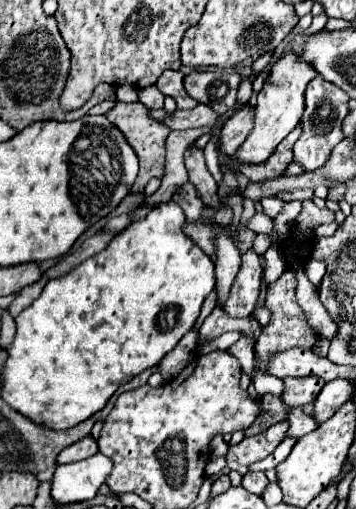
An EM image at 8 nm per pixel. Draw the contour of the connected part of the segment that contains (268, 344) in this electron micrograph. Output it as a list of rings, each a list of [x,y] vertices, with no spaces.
[[[286,269],[286,273],[278,281],[268,285],[266,305],[268,305],[272,315],[270,315],[268,325],[262,327],[262,333],[260,333],[260,337],[256,341],[256,347],[254,347],[254,353],[256,353],[256,359],[258,359],[262,371],[266,371],[266,365],[270,363],[270,357],[274,353],[278,353],[282,349],[288,349],[288,347],[306,347],[306,349],[310,349],[316,343],[318,335],[308,325],[306,315],[302,313],[300,305],[294,299],[294,287],[296,287],[296,276],[292,269]]]

